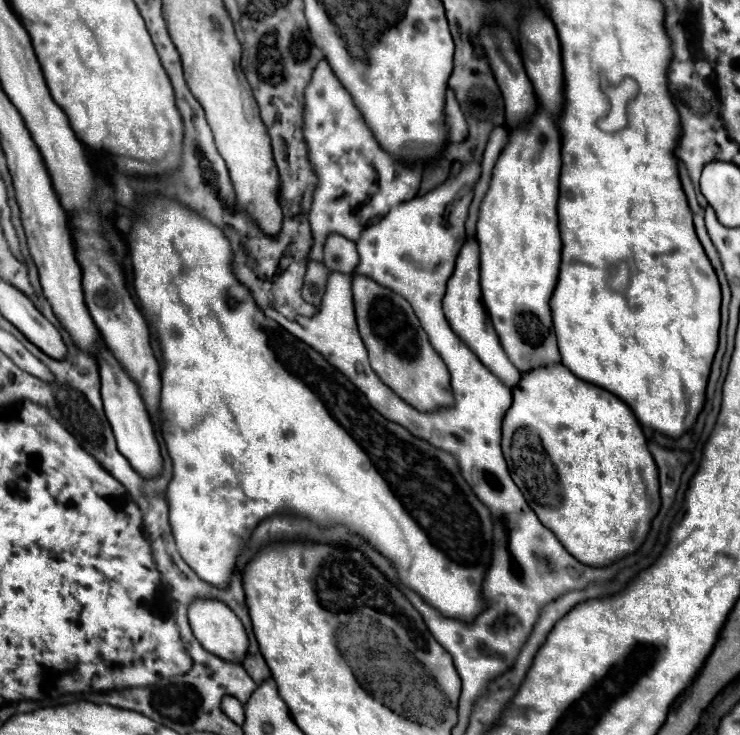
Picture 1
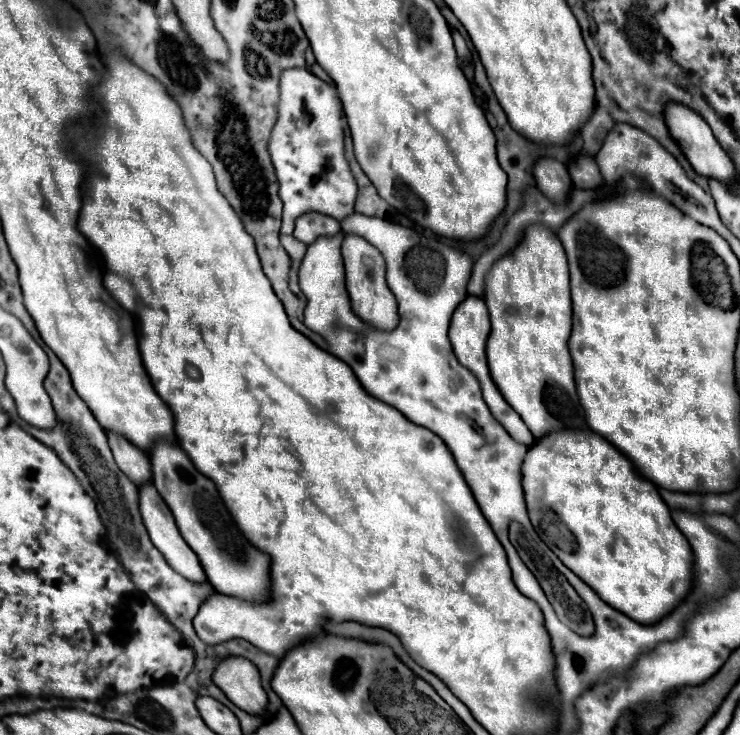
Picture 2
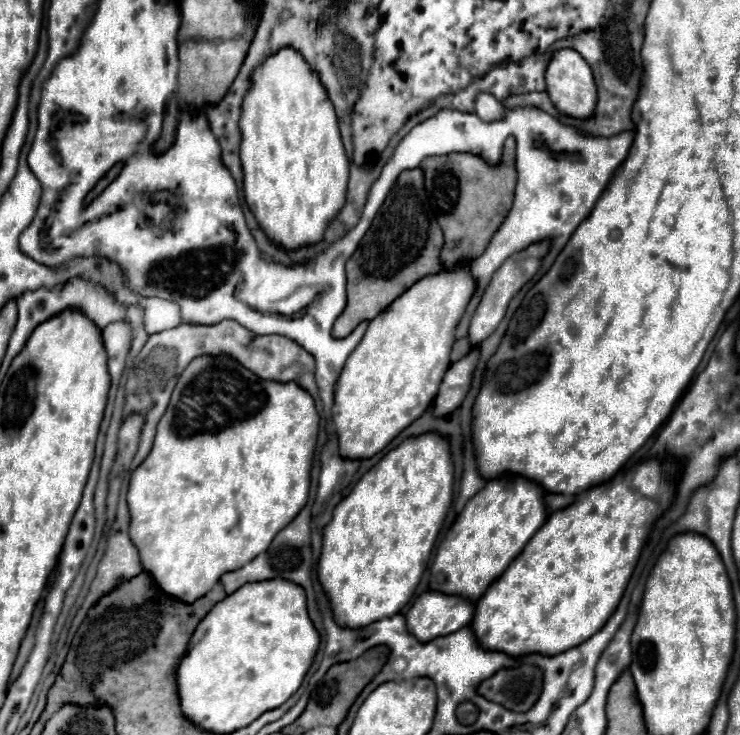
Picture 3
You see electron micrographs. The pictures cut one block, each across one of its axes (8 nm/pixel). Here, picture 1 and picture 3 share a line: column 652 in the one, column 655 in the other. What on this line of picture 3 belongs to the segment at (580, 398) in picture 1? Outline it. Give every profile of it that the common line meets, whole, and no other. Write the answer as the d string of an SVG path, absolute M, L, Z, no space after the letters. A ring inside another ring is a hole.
M658 458L644 460L628 472L618 472L610 482L594 486L578 496L576 504L554 512L542 528L530 538L522 554L496 578L476 602L470 628L484 650L504 654L544 654L556 656L574 648L596 634L616 610L626 584L632 576L644 538L650 524L668 510L674 496L674 462L660 462Z

